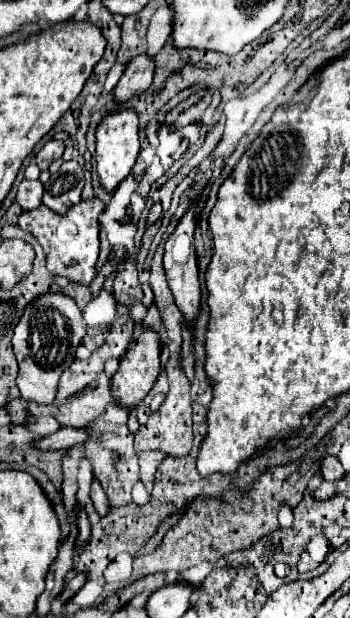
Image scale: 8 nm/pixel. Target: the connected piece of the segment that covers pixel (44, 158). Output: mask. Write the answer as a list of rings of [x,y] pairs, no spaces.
[[[51,139],[51,141],[47,141],[47,143],[41,147],[41,151],[35,155],[35,163],[39,165],[41,171],[47,171],[47,167],[51,165],[51,161],[55,161],[55,159],[59,159],[59,157],[63,155],[63,149],[65,149],[63,141]]]

